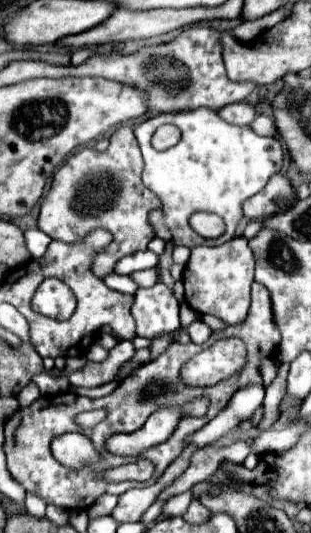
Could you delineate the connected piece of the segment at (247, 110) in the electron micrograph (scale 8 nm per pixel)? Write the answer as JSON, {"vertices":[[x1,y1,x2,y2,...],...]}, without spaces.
{"vertices":[[234,103,228,107,222,107,220,111,216,111,218,115,222,115,224,121,232,123,232,125,248,125,252,123,252,119,256,117,254,107,248,103]]}

